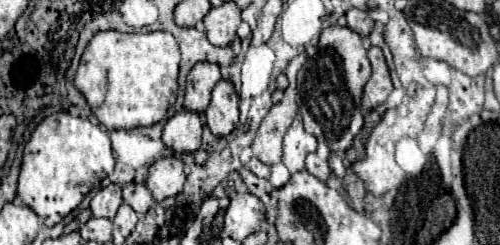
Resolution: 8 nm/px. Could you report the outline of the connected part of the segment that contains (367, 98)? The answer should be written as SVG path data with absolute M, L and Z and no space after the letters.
M369 48L367 56L369 56L369 62L373 66L373 74L363 90L363 108L371 110L375 106L387 102L387 98L393 90L393 82L391 82L389 68L387 68L387 62L385 62L381 48Z

